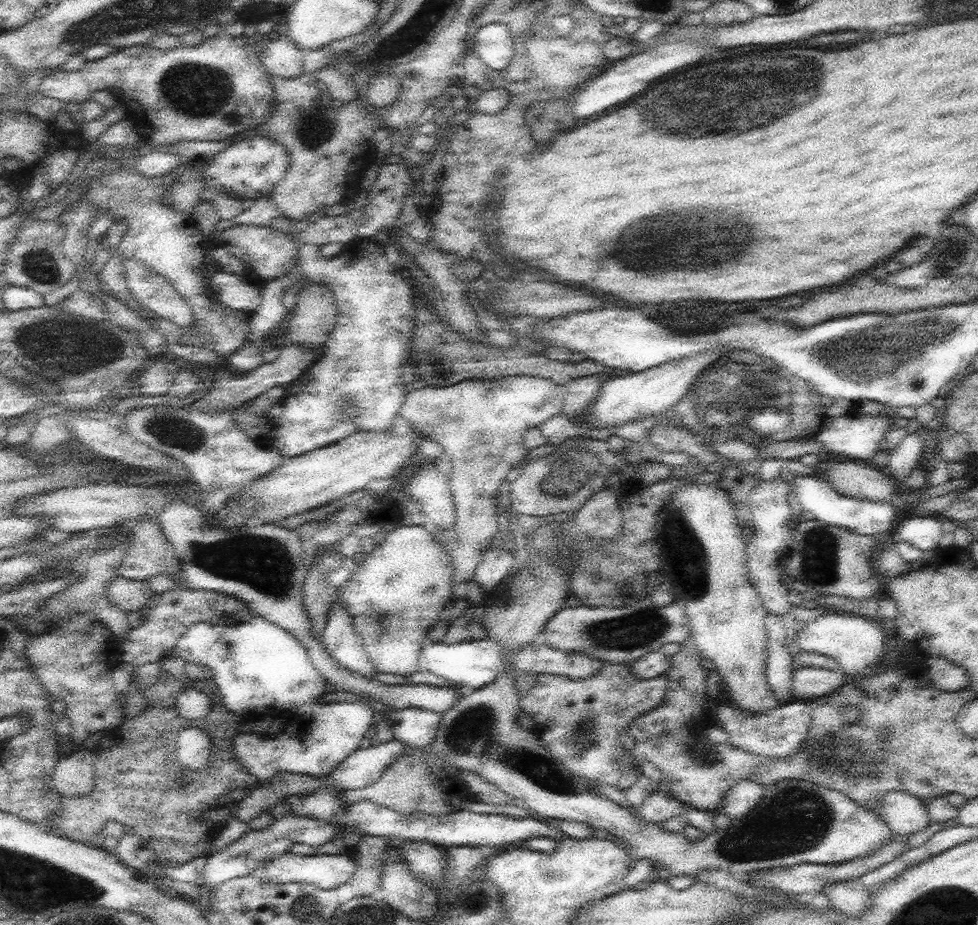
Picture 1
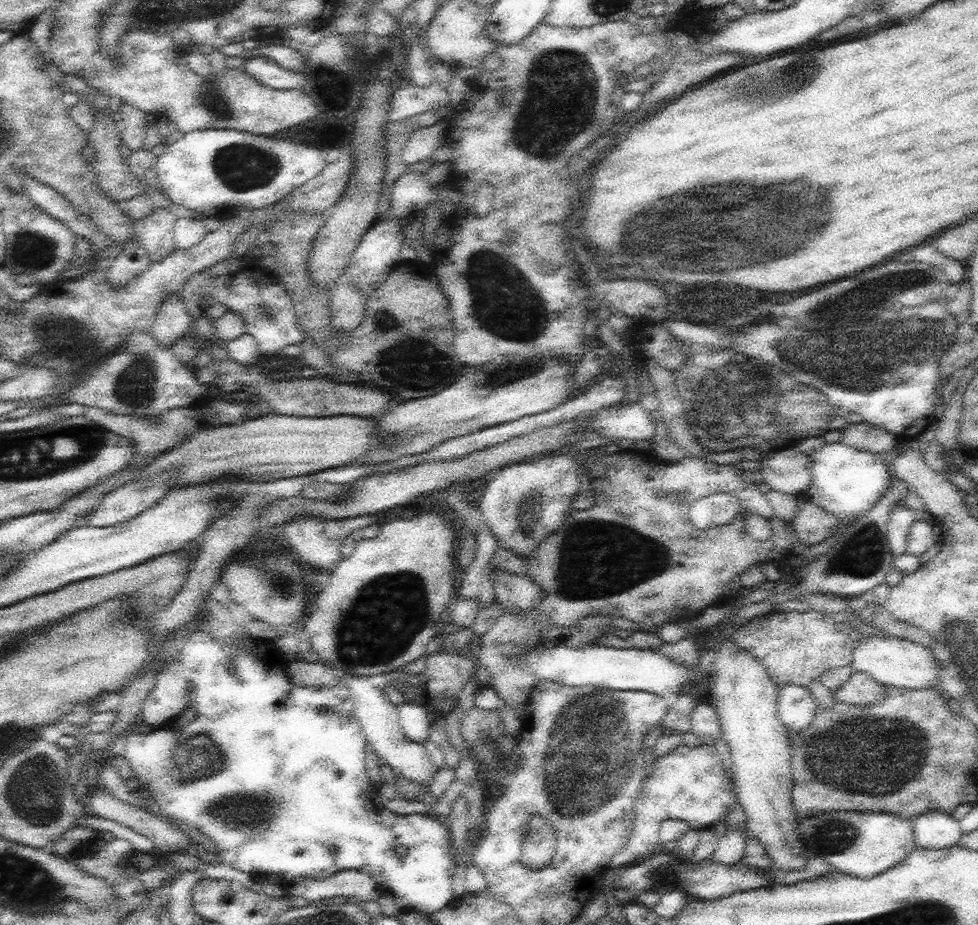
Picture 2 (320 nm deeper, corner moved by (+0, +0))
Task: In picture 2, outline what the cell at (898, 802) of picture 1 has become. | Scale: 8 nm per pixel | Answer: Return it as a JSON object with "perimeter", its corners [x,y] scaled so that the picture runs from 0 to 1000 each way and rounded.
{"perimeter":[[[961,876],[947,878],[934,888],[937,915],[959,919],[981,912],[984,895],[981,886]]]}

